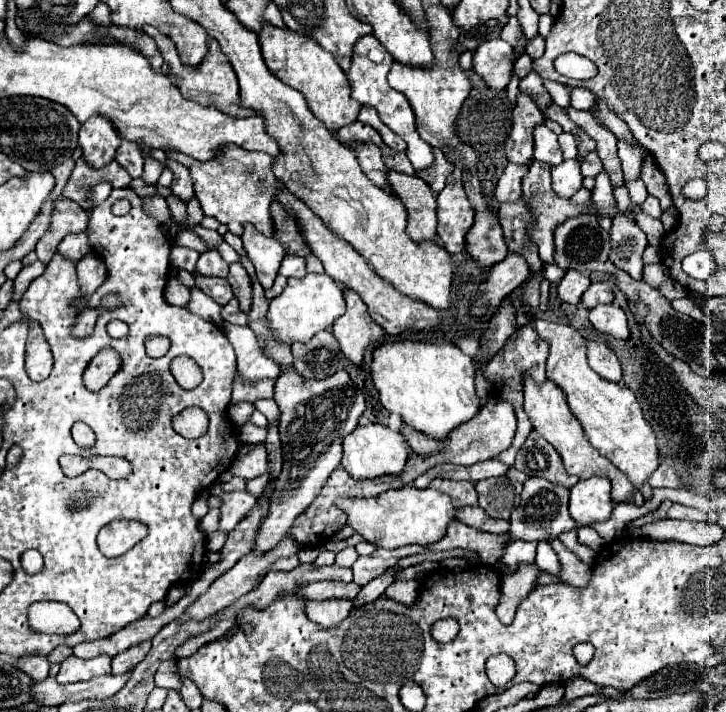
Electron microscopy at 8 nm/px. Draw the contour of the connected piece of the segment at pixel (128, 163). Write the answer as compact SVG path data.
M122 139L118 151L116 151L116 161L132 175L132 178L141 177L144 169L144 153L134 141Z

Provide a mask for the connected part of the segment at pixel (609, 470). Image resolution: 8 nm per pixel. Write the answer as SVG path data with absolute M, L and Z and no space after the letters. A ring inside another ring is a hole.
M526 375L526 379L524 379L524 411L530 417L534 429L542 437L546 437L548 443L552 443L552 447L560 453L564 467L570 475L576 475L580 479L594 477L594 475L608 477L612 481L612 501L614 503L636 503L638 507L644 503L642 493L632 487L630 479L618 467L614 467L614 463L610 459L600 455L600 451L590 445L590 441L586 439L584 431L582 431L582 425L578 423L578 419L574 419L574 415L570 415L570 409L566 407L566 399L558 391L558 387L554 387L554 383L544 381L542 385L536 385Z

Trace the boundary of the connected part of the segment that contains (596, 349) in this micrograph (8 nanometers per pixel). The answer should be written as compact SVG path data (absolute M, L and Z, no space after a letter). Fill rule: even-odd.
M588 341L588 363L590 367L604 379L608 381L620 381L622 379L622 369L618 357L608 349L604 343L598 341Z

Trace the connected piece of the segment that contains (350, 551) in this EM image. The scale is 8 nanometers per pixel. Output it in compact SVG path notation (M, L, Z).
M346 547L344 551L336 553L336 561L334 561L334 565L338 565L338 567L352 567L356 559L358 559L356 549L354 549L354 547Z

